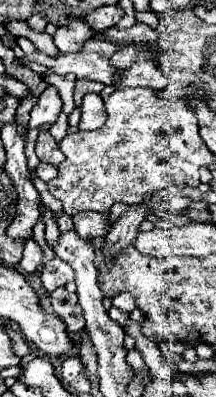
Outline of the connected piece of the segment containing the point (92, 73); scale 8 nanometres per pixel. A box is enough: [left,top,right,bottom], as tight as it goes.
[18,38,118,84]

